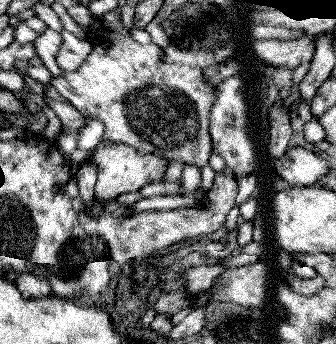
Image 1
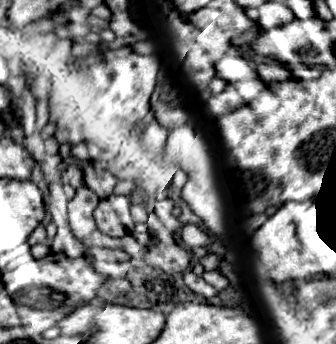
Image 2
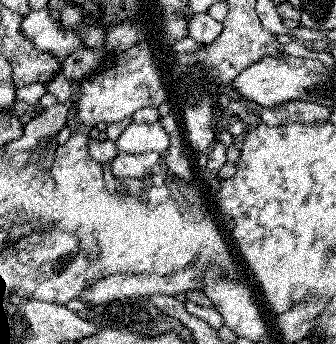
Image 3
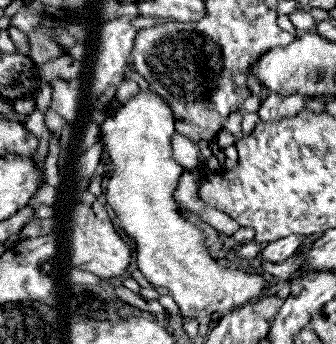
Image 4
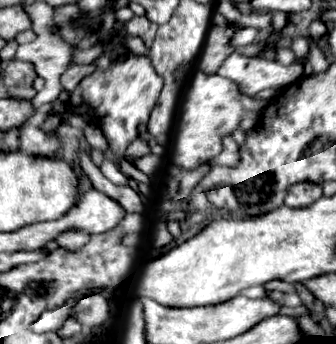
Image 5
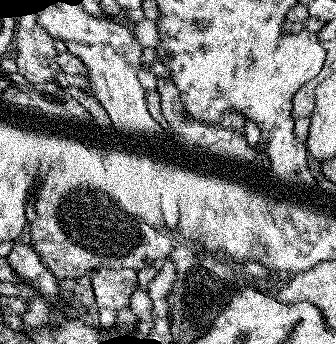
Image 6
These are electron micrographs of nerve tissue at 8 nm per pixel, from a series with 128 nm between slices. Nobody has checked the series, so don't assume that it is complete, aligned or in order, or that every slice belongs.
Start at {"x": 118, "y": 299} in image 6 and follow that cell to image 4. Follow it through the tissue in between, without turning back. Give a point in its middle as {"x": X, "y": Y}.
{"x": 202, "y": 289}

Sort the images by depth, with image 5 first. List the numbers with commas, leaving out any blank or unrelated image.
5, 1, 2, 4, 3, 6

